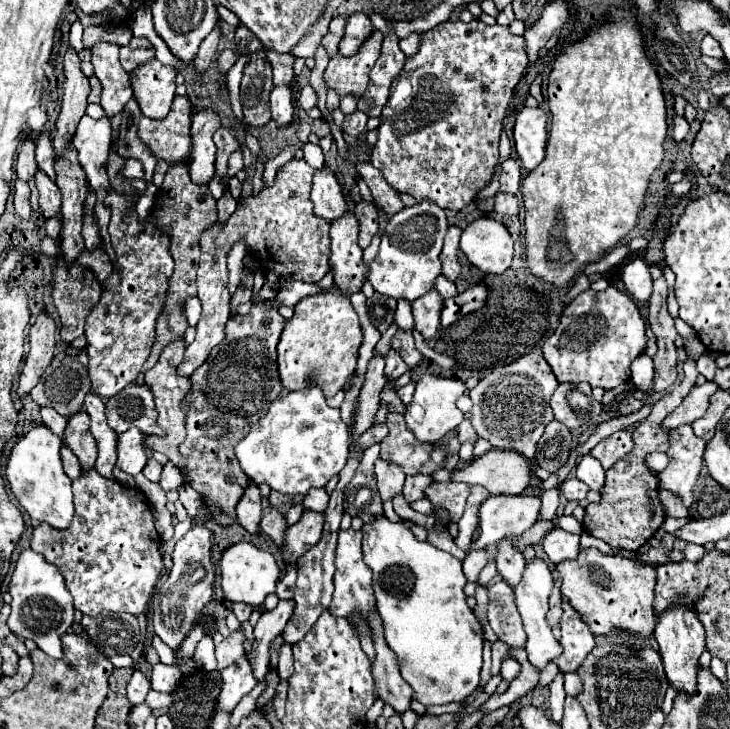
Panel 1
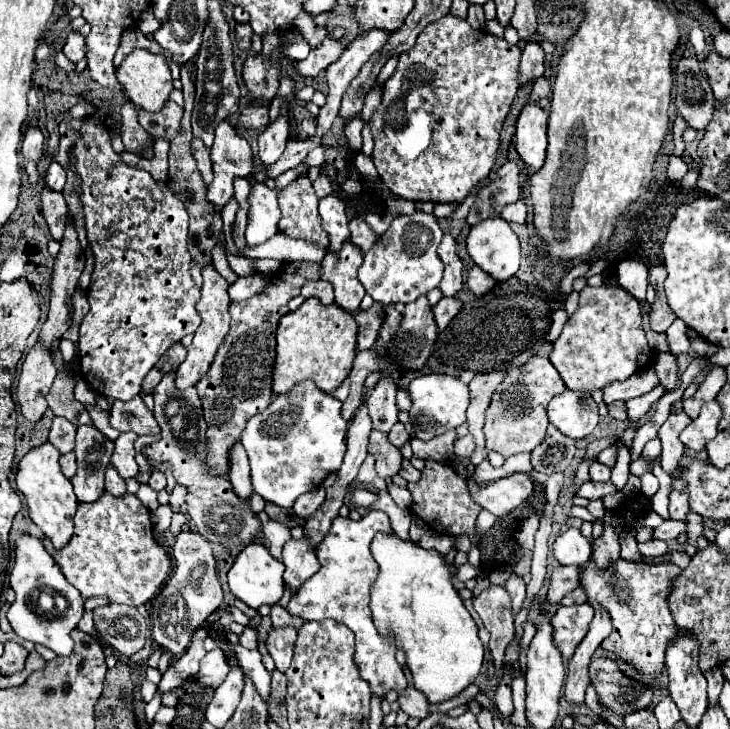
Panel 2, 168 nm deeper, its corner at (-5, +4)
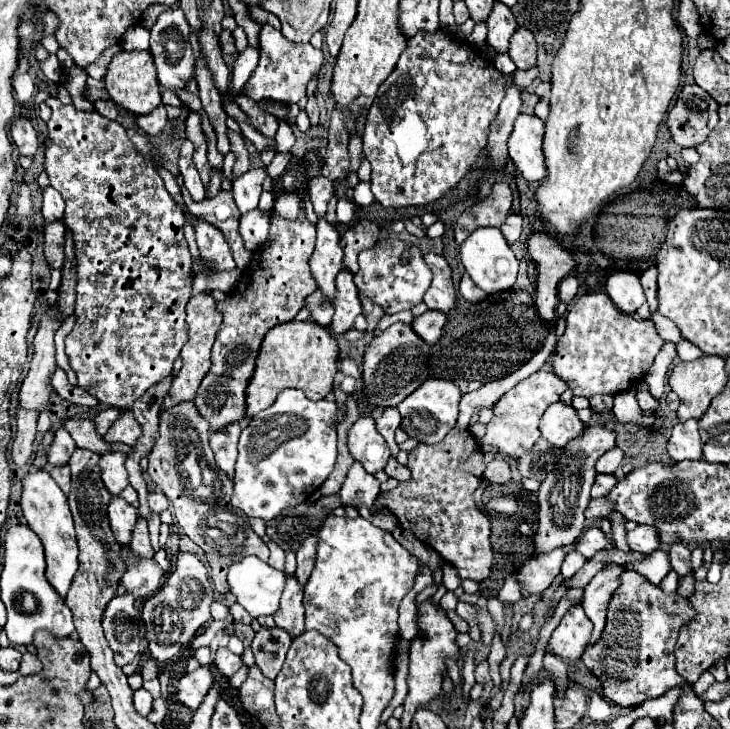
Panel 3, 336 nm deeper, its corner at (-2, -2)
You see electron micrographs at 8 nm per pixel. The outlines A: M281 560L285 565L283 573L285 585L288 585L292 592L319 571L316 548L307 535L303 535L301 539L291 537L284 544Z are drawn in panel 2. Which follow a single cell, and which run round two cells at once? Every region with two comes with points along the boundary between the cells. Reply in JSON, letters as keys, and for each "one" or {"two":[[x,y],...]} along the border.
{"A":"one"}

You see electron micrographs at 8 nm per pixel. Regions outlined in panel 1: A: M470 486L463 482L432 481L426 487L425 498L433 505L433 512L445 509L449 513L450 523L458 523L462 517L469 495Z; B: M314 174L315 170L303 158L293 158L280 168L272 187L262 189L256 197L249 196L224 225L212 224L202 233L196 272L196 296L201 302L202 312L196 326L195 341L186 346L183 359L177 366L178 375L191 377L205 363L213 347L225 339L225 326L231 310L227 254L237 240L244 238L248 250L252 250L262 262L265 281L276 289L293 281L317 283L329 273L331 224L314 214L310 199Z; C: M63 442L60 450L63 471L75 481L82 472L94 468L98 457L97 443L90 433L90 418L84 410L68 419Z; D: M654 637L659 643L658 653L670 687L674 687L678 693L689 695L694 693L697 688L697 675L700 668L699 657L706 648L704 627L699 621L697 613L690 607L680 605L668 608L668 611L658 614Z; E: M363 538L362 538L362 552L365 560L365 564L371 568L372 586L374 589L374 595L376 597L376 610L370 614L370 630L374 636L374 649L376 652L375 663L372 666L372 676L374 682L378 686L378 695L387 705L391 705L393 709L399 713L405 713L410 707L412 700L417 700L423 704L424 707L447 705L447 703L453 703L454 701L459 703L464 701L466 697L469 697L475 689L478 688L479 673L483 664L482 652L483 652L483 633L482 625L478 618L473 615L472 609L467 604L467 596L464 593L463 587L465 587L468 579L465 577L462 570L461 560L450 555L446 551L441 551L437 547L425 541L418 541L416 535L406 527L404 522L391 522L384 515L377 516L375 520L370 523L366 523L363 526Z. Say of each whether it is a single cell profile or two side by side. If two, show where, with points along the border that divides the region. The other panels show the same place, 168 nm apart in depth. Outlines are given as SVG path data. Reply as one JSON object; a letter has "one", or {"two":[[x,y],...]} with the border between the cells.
{"A":"one","B":"one","C":{"two":[[64,445],[76,456],[81,472]]},"D":"one","E":{"two":[[376,609],[381,619],[385,642],[394,654],[400,675],[411,687],[414,699]]}}

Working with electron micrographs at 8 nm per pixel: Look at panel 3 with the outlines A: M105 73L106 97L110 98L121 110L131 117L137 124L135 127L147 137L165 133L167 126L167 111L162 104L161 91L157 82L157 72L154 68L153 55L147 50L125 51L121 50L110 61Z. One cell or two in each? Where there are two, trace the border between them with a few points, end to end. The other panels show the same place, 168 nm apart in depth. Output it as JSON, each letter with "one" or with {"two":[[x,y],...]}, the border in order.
{"A":{"two":[[161,104],[145,114],[139,114],[134,118]]}}

